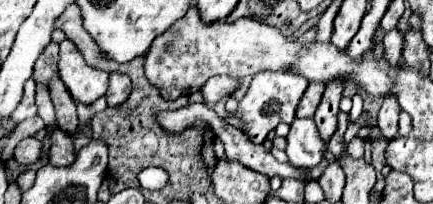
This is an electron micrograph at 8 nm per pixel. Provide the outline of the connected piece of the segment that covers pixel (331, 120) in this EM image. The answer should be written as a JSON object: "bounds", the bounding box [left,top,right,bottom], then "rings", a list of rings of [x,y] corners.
{"bounds":[313,80,345,140],"rings":[[[341,80],[341,84],[329,84],[329,88],[325,88],[323,100],[313,116],[319,136],[323,140],[329,140],[333,136],[333,132],[337,130],[337,114],[339,114],[339,102],[341,102],[341,92],[343,92],[345,82]]]}

